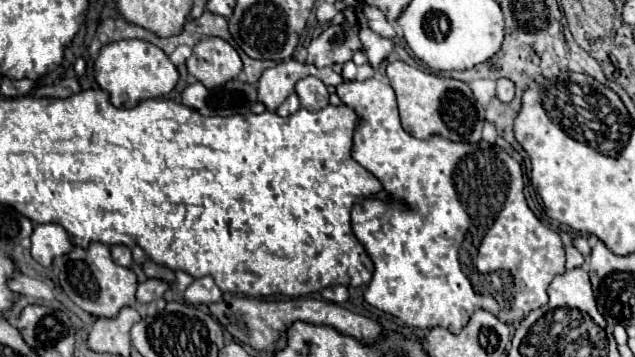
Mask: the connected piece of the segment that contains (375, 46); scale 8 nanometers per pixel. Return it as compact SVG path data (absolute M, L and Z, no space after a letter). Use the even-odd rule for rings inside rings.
M366 25L360 29L360 41L366 49L369 63L372 67L377 67L386 55L386 39L384 37L376 37L376 33L372 33L372 29L368 29Z

